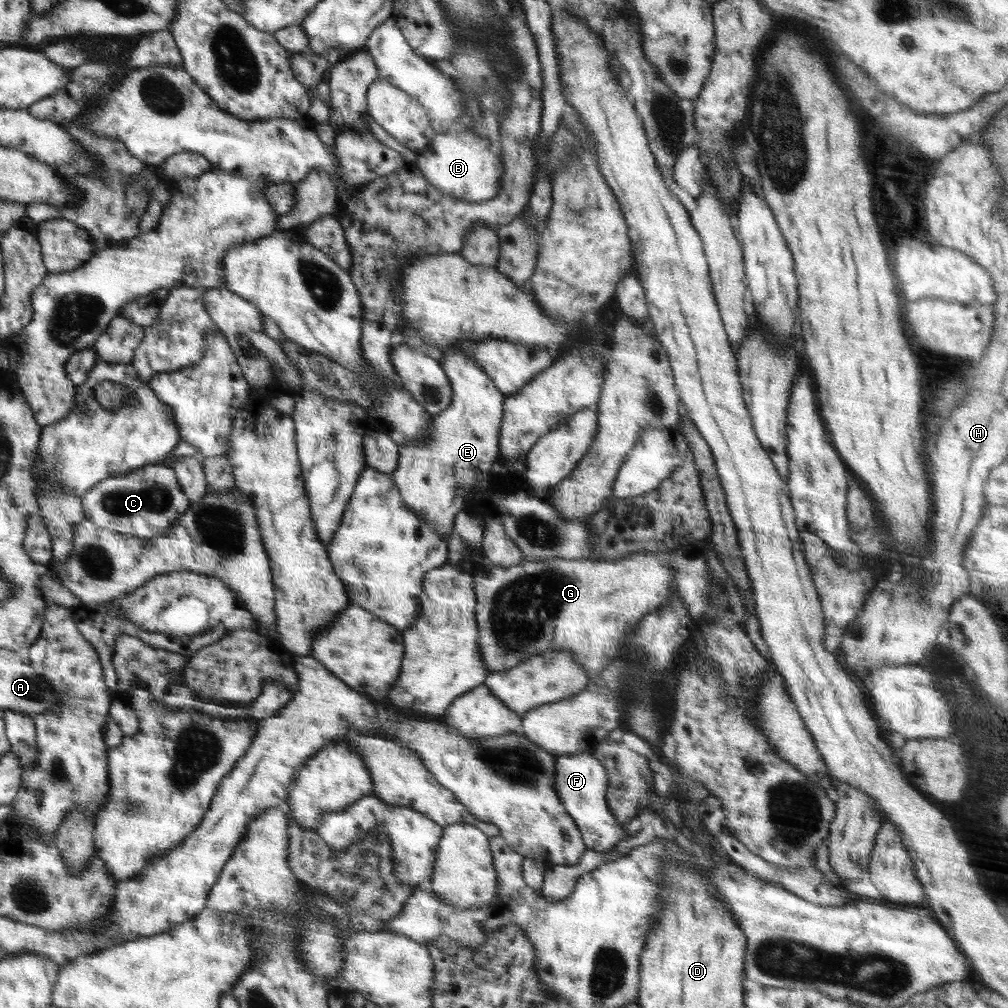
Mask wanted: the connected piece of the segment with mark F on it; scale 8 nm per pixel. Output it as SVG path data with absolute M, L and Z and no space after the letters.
M590 751L580 753L557 755L555 758L555 792L557 792L561 803L567 810L567 813L574 819L581 838L588 850L600 852L600 854L610 854L616 850L616 846L624 839L630 838L626 835L624 824L618 824L612 814L610 814L606 802L606 789L608 788L608 775L604 765Z

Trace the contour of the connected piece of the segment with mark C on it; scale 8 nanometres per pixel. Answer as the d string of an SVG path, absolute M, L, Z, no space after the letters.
M164 463L146 465L139 467L138 470L122 473L112 478L105 478L98 485L94 485L91 490L88 490L87 494L82 496L82 500L86 518L90 522L96 523L96 526L102 526L122 534L134 534L143 538L164 536L169 526L175 524L180 515L188 510L188 505L191 502L182 493L174 469Z

